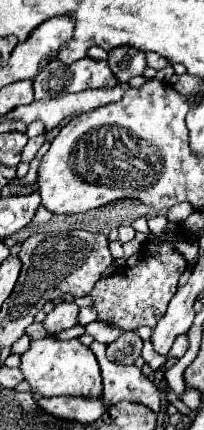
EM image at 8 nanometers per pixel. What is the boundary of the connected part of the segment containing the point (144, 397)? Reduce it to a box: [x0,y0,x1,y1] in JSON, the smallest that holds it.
[91,343,159,413]

